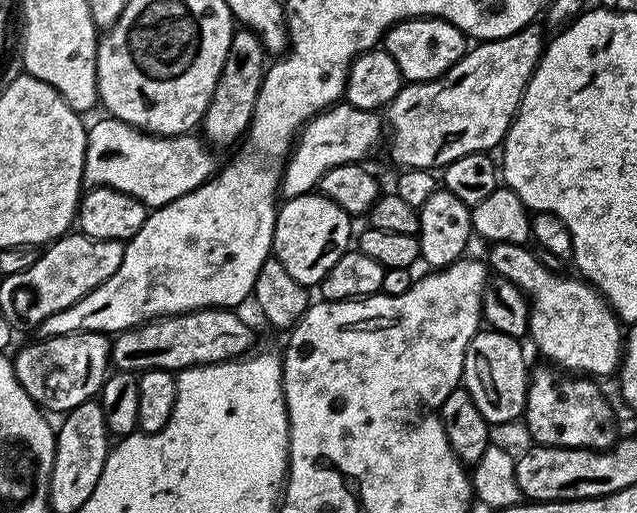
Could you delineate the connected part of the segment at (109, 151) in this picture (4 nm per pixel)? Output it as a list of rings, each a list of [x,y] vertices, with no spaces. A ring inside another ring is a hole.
[[[101,118],[94,124],[91,122],[86,128],[82,182],[87,188],[116,189],[120,193],[128,193],[136,197],[145,207],[153,209],[168,205],[168,201],[176,201],[176,197],[184,197],[184,193],[204,185],[215,174],[214,155],[210,152],[213,150],[197,134],[152,135],[149,131],[139,131],[137,127],[128,125],[119,119]]]

